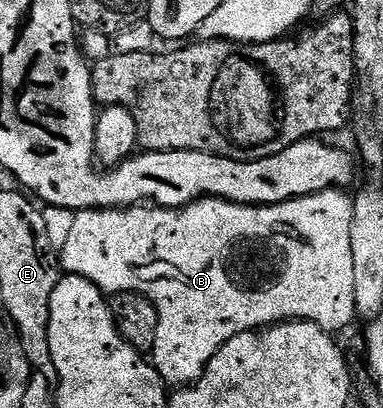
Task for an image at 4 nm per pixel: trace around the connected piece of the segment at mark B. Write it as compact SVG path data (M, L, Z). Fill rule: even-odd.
M332 189L330 191L322 191L316 195L306 195L300 199L290 199L284 203L272 203L270 205L248 205L246 203L237 203L232 205L227 199L212 199L210 197L204 197L197 199L195 202L190 203L187 207L157 207L151 205L136 205L126 209L108 209L105 211L76 211L75 220L73 221L73 230L69 237L68 243L61 248L58 252L60 264L67 265L72 263L72 267L69 267L70 274L80 275L85 277L89 281L93 281L93 285L100 287L103 292L110 293L111 295L120 295L126 291L136 291L141 293L149 301L153 301L153 305L157 309L157 317L159 318L159 324L157 325L157 341L155 342L154 351L150 352L150 362L155 364L157 373L162 377L164 383L168 388L178 389L190 384L196 383L203 376L203 371L209 365L209 361L214 355L219 352L221 348L229 341L233 341L233 337L237 337L241 333L246 331L257 331L264 327L274 327L276 323L289 323L292 321L298 321L300 323L312 323L321 328L322 331L328 333L336 333L335 331L343 331L351 322L356 322L357 316L355 314L355 298L353 297L353 244L349 242L349 225L353 225L353 209L351 208L353 199L350 194L344 193L339 189Z

